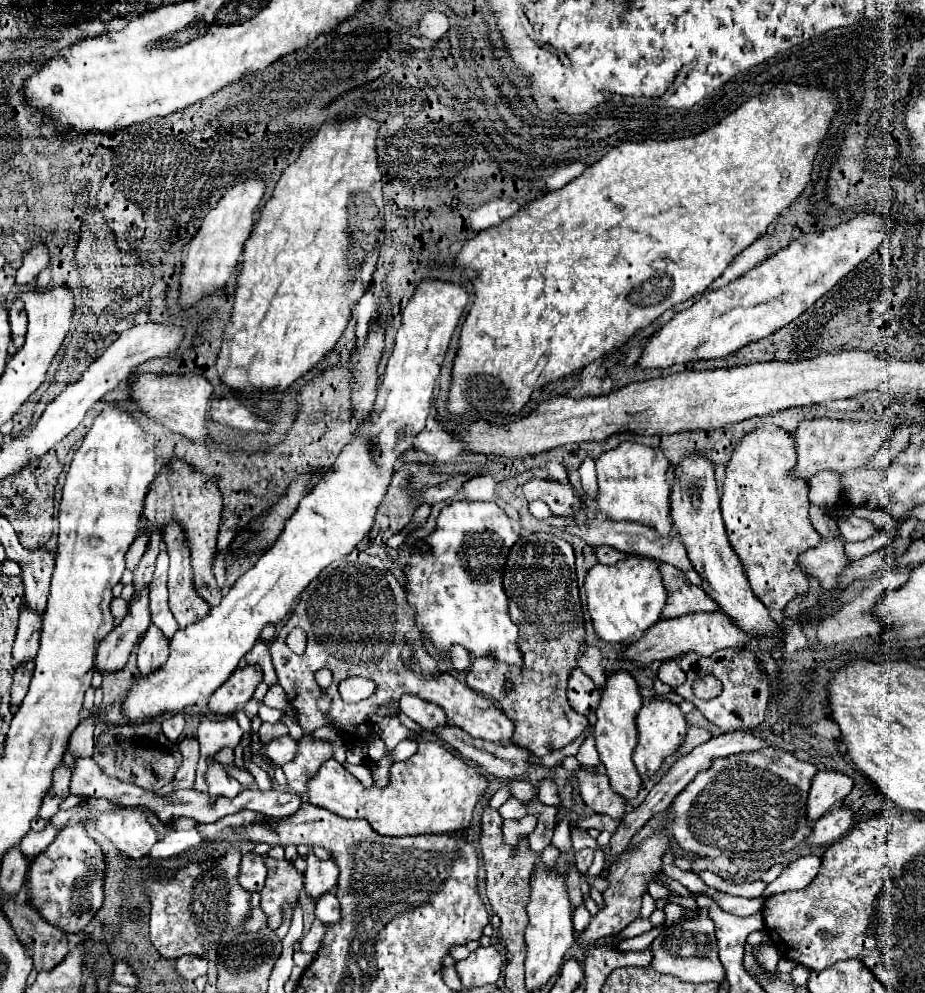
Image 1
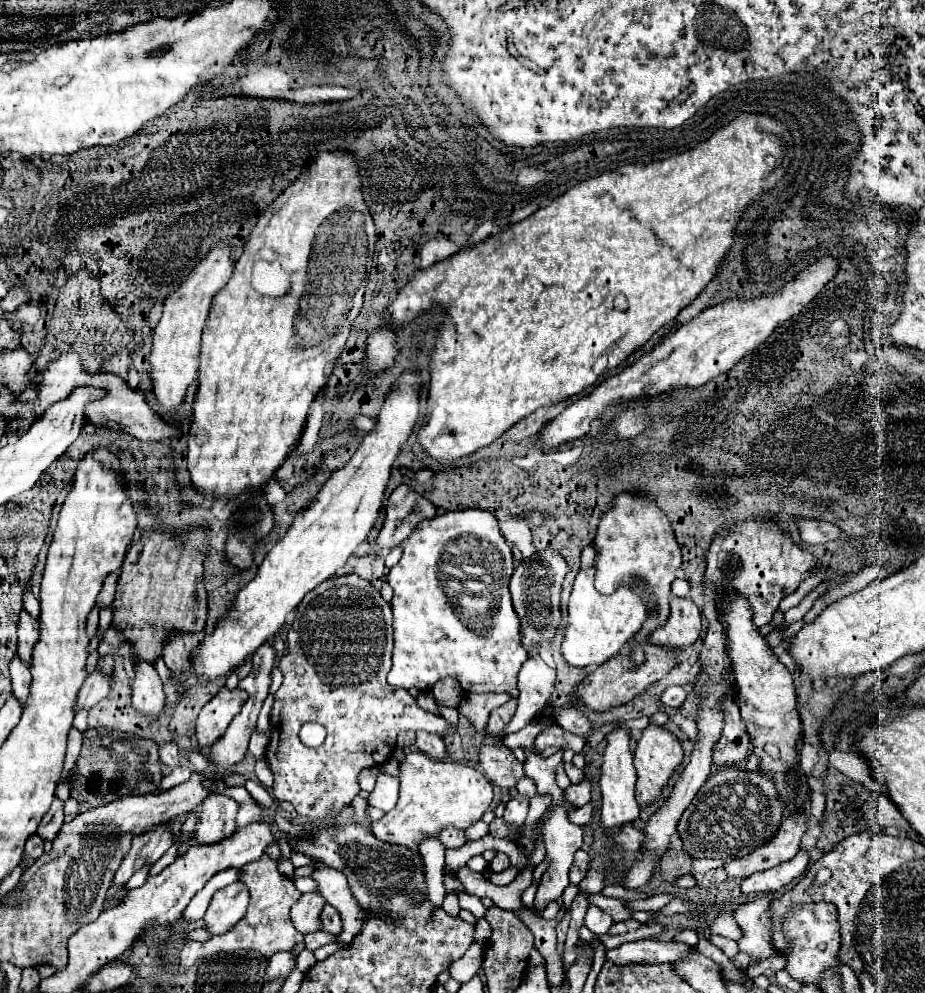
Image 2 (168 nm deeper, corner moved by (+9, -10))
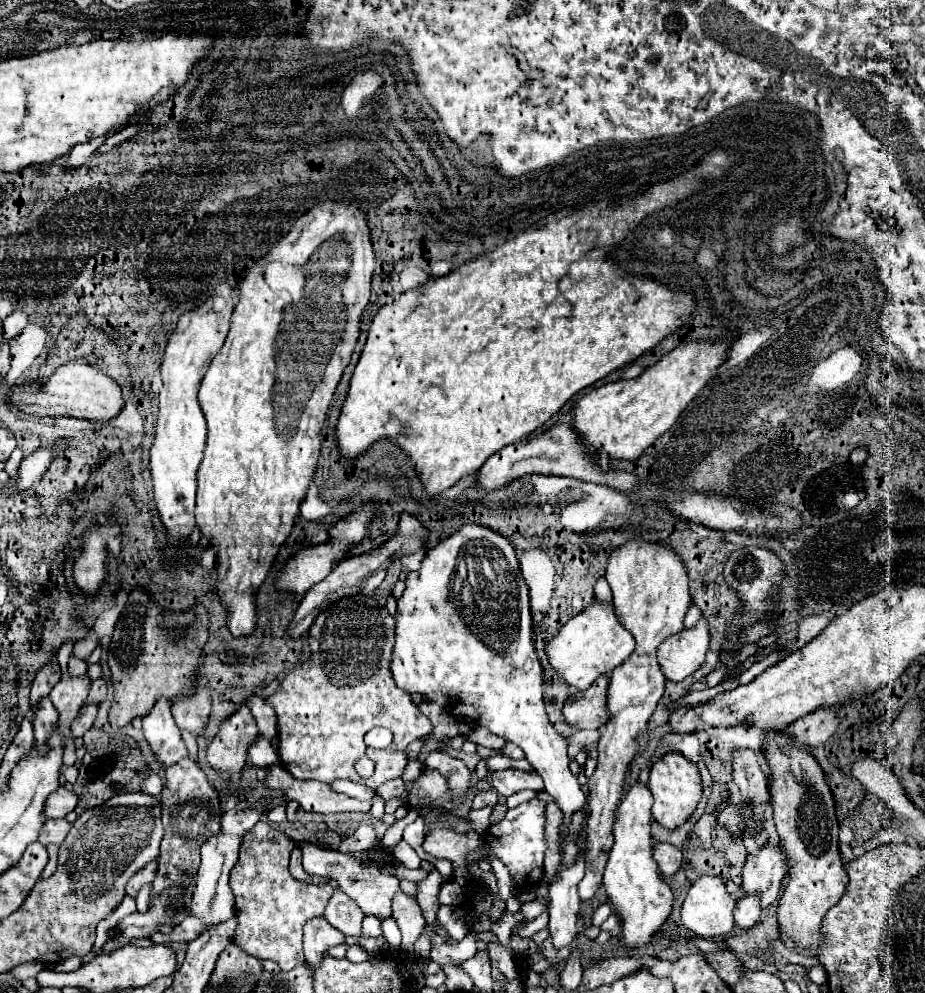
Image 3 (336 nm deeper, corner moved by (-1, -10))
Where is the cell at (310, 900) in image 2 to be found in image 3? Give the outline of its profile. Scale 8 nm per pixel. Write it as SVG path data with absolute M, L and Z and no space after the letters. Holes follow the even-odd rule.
M314 918L304 926L304 954L306 966L314 972L324 960L324 952L332 946L344 942L344 934L340 934L334 926L330 926L324 918Z

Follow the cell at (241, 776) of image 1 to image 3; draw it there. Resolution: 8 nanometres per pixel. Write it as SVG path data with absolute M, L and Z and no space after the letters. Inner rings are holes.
M160 698L150 714L142 720L142 732L150 744L156 762L164 768L176 764L180 758L186 756L184 740L170 714L170 704L166 698Z

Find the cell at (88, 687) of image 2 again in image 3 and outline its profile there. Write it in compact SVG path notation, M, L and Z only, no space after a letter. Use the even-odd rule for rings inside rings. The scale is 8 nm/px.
M88 704L88 706L80 708L76 720L72 722L72 736L74 738L82 738L86 734L86 730L92 728L92 722L96 718L96 712L98 712L98 708L94 704Z

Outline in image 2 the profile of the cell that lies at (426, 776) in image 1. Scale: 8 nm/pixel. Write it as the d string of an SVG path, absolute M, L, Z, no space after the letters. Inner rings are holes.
M410 752L400 762L398 804L380 820L372 822L372 834L378 840L416 850L424 838L438 838L444 828L466 830L482 818L490 808L490 802L492 784L482 772L460 762L444 762L422 752Z

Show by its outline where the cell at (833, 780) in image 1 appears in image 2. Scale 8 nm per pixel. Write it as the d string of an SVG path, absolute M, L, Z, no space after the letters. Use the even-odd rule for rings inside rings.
M796 812L788 818L784 818L778 834L772 838L772 842L764 844L756 852L752 852L748 858L738 858L726 864L726 874L732 878L746 878L756 872L764 872L772 866L778 866L784 860L790 860L800 850L800 840L808 830L808 824L788 824L788 822L808 822L808 814Z

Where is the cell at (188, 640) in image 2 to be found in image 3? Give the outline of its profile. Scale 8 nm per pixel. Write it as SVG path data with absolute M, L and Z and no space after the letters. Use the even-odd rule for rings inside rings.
M200 676L200 682L196 686L196 692L190 696L184 696L172 704L172 716L178 728L192 732L194 736L200 736L208 724L210 718L210 696L206 692L208 680Z

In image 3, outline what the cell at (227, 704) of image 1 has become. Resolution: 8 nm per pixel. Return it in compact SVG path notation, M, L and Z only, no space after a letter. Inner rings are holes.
M248 706L226 718L206 750L210 766L224 776L238 776L248 766L248 750L258 742L258 726Z

